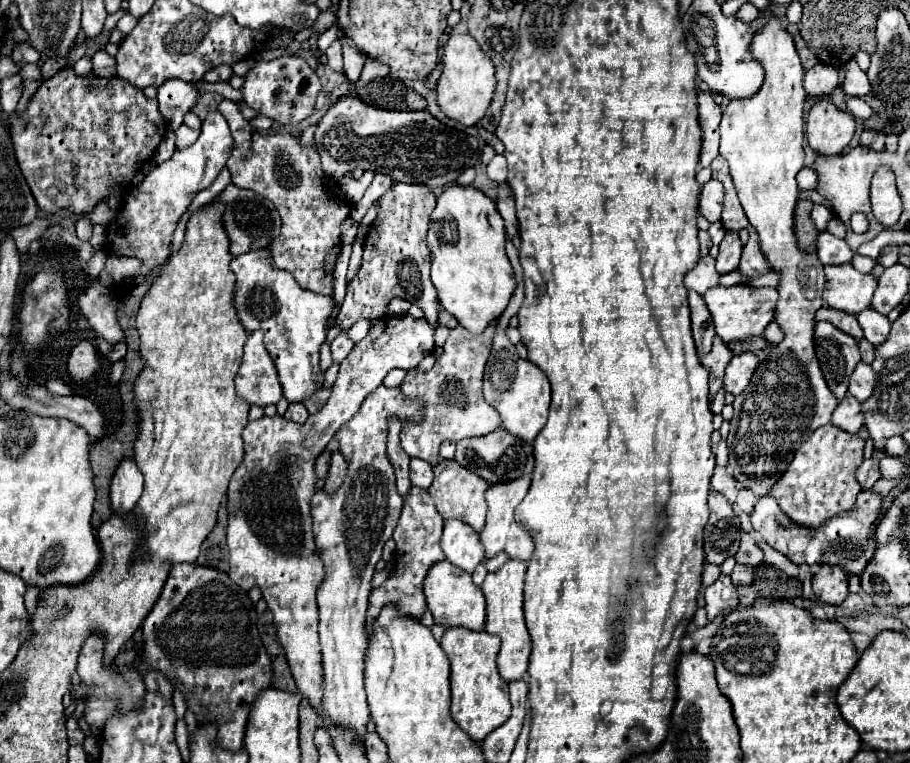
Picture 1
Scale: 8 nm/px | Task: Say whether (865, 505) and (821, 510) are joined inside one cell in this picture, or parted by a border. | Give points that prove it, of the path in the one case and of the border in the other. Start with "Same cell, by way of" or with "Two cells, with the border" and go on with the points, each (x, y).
Two cells, with the border (818, 530), (829, 519), (845, 513), (845, 511), (850, 511), (851, 507), (854, 507), (857, 495), (862, 490)

